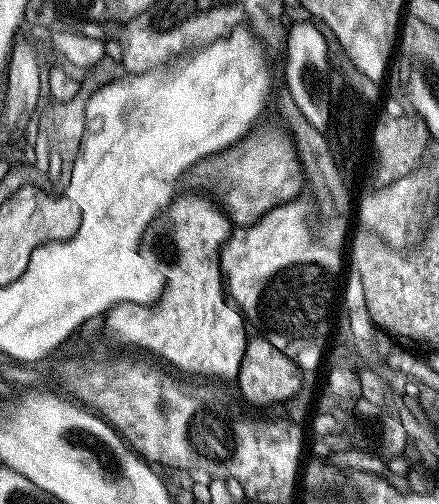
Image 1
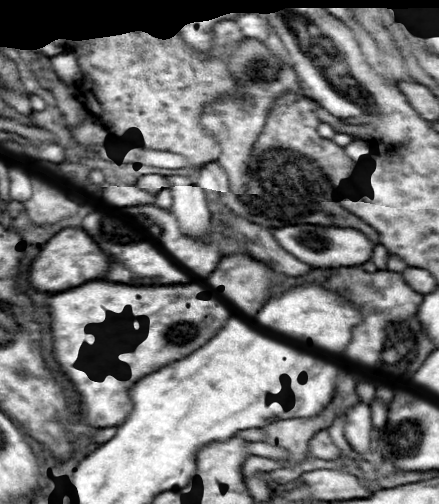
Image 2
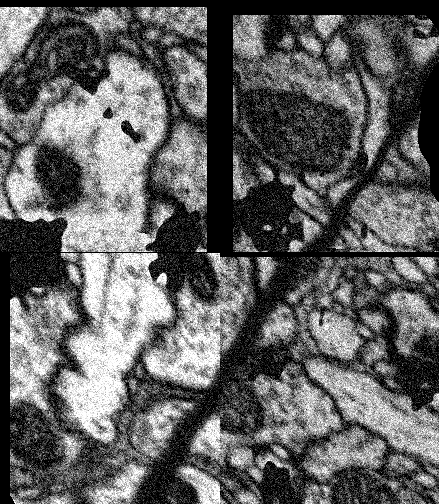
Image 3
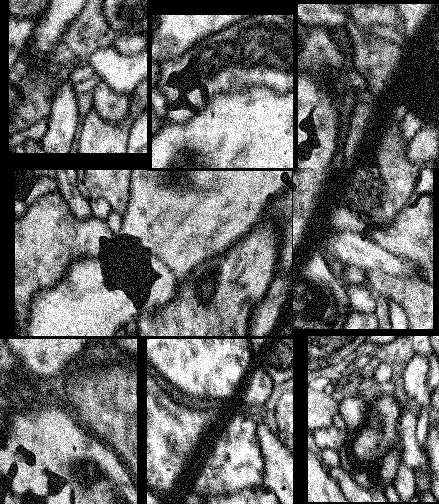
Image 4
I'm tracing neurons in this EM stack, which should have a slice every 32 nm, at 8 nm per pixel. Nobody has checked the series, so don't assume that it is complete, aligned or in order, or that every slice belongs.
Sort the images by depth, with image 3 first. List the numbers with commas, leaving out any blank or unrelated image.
3, 4, 1, 2

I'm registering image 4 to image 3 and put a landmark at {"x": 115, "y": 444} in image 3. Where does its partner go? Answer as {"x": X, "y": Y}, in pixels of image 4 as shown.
{"x": 48, "y": 380}

